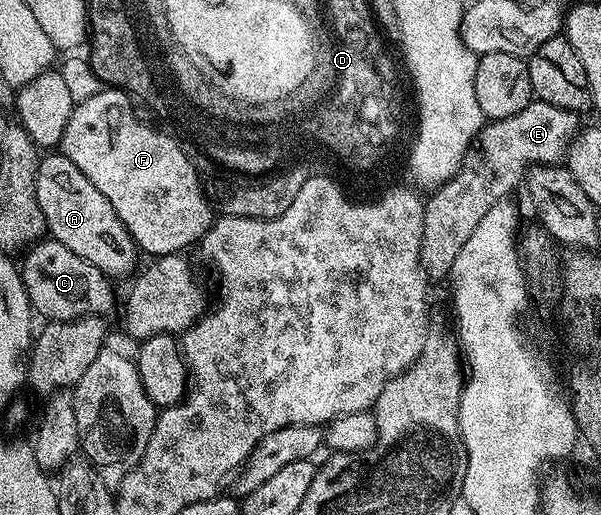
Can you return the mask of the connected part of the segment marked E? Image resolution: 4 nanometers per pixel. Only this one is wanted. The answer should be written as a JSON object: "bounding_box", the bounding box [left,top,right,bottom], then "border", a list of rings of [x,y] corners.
{"bounding_box":[421,99,579,281],"border":[[[532,99],[519,114],[511,114],[511,118],[502,120],[490,120],[482,128],[481,132],[469,144],[465,152],[465,161],[455,175],[446,180],[436,189],[433,197],[425,200],[425,213],[423,214],[423,242],[421,243],[421,265],[425,267],[425,273],[430,281],[445,280],[448,277],[451,266],[458,256],[459,250],[463,250],[467,238],[479,222],[483,222],[483,214],[491,210],[501,200],[508,200],[514,194],[517,187],[521,188],[526,175],[533,165],[560,165],[568,157],[569,148],[579,131],[578,113],[571,110],[563,110],[559,106],[551,106],[551,102],[543,102]]]}

